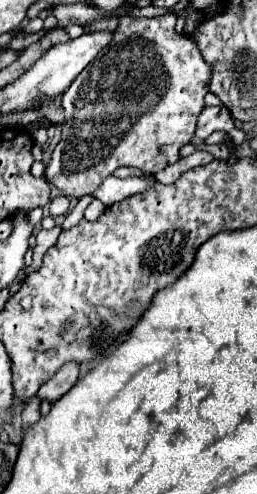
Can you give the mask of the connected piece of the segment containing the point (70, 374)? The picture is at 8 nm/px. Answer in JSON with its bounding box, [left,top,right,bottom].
[36,364,80,402]

